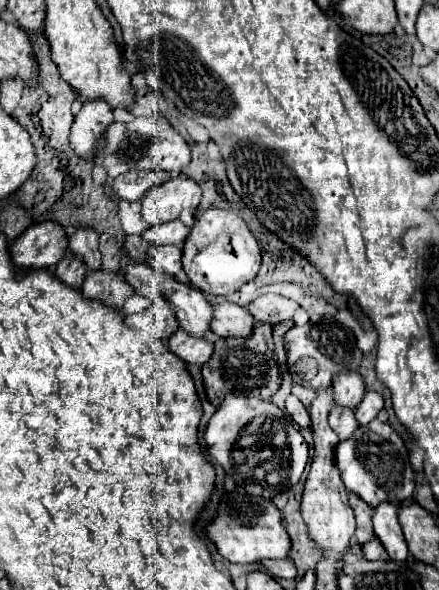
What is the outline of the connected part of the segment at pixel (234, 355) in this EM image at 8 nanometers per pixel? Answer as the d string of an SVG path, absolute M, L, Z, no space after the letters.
M258 324L252 330L250 338L218 338L214 342L214 354L208 366L202 366L204 386L210 402L220 406L226 394L238 392L242 396L258 396L262 400L272 400L282 384L282 374L274 354L272 342L272 324Z

